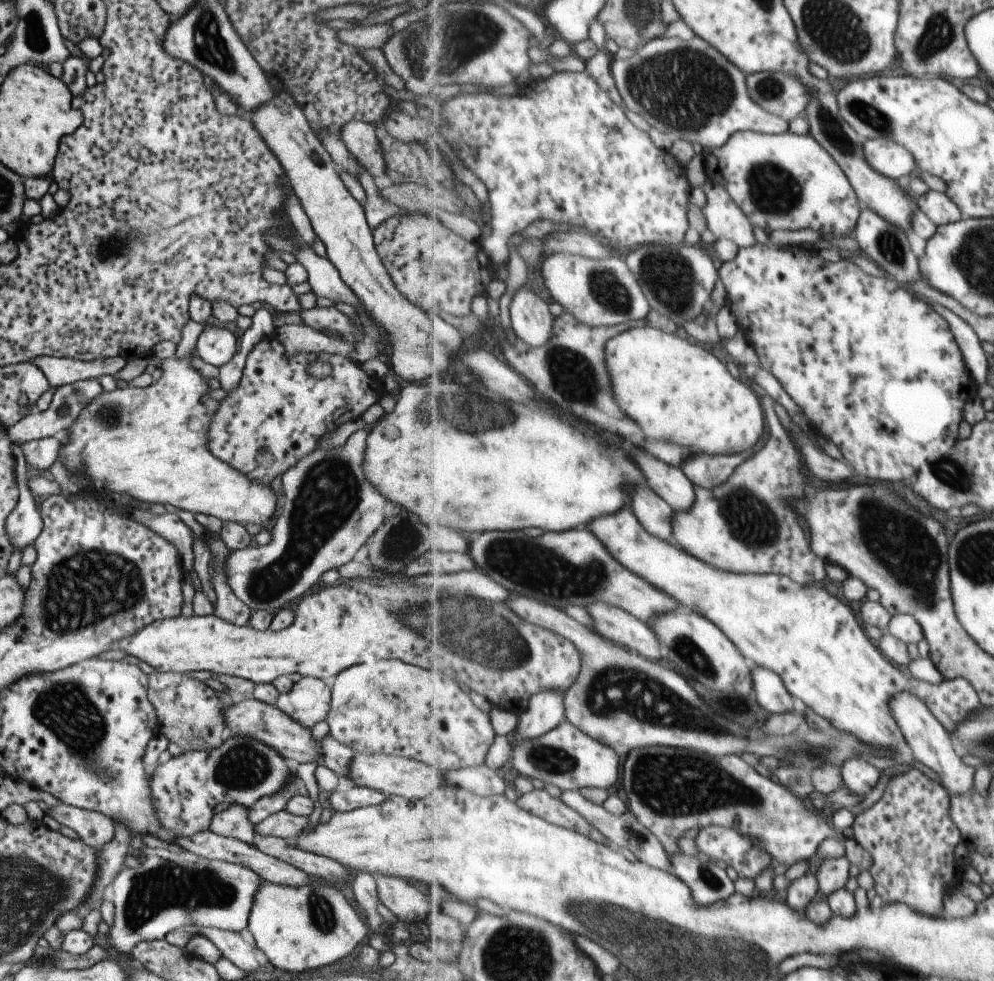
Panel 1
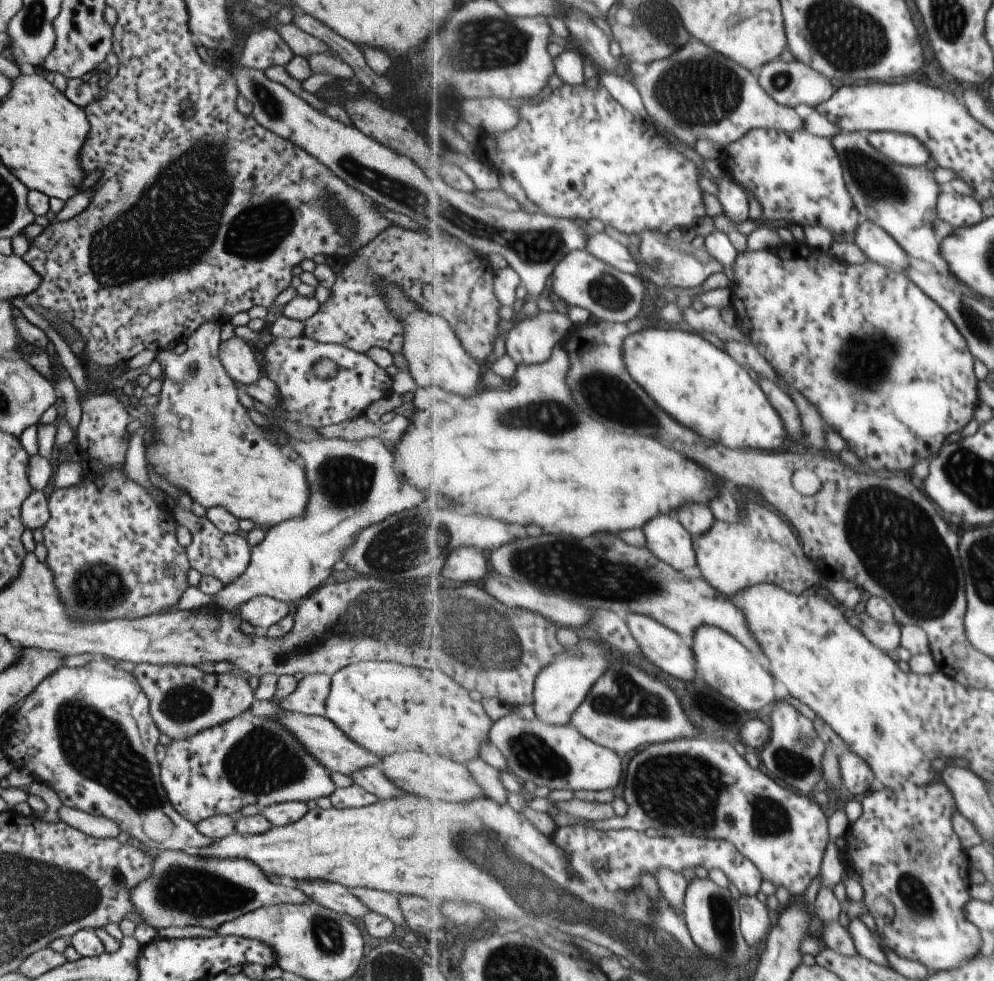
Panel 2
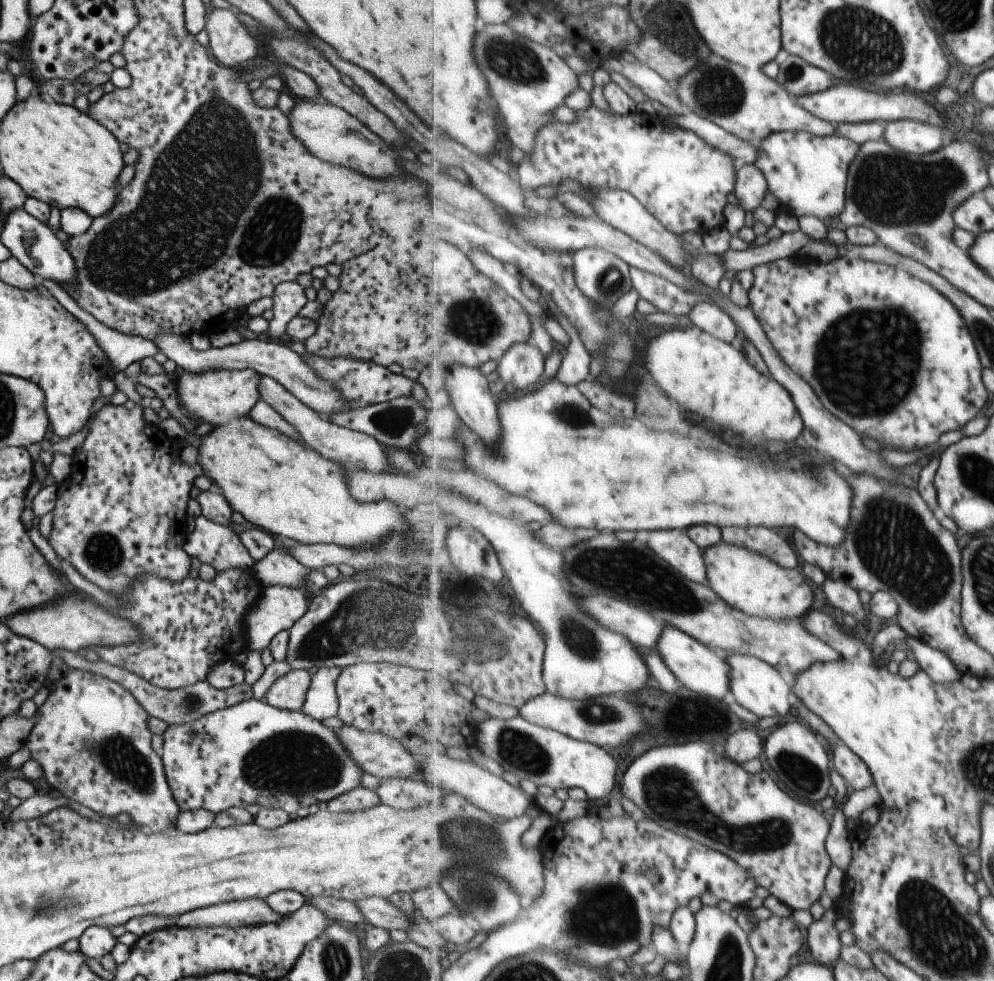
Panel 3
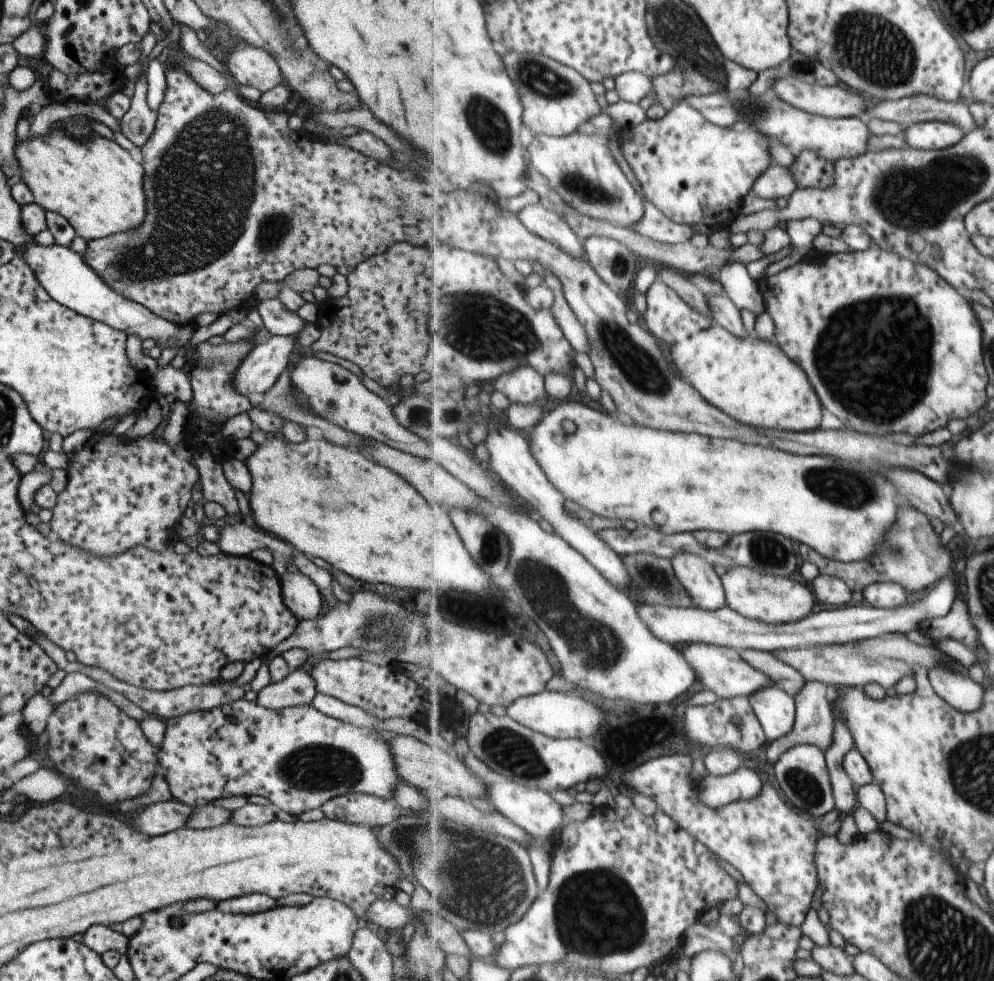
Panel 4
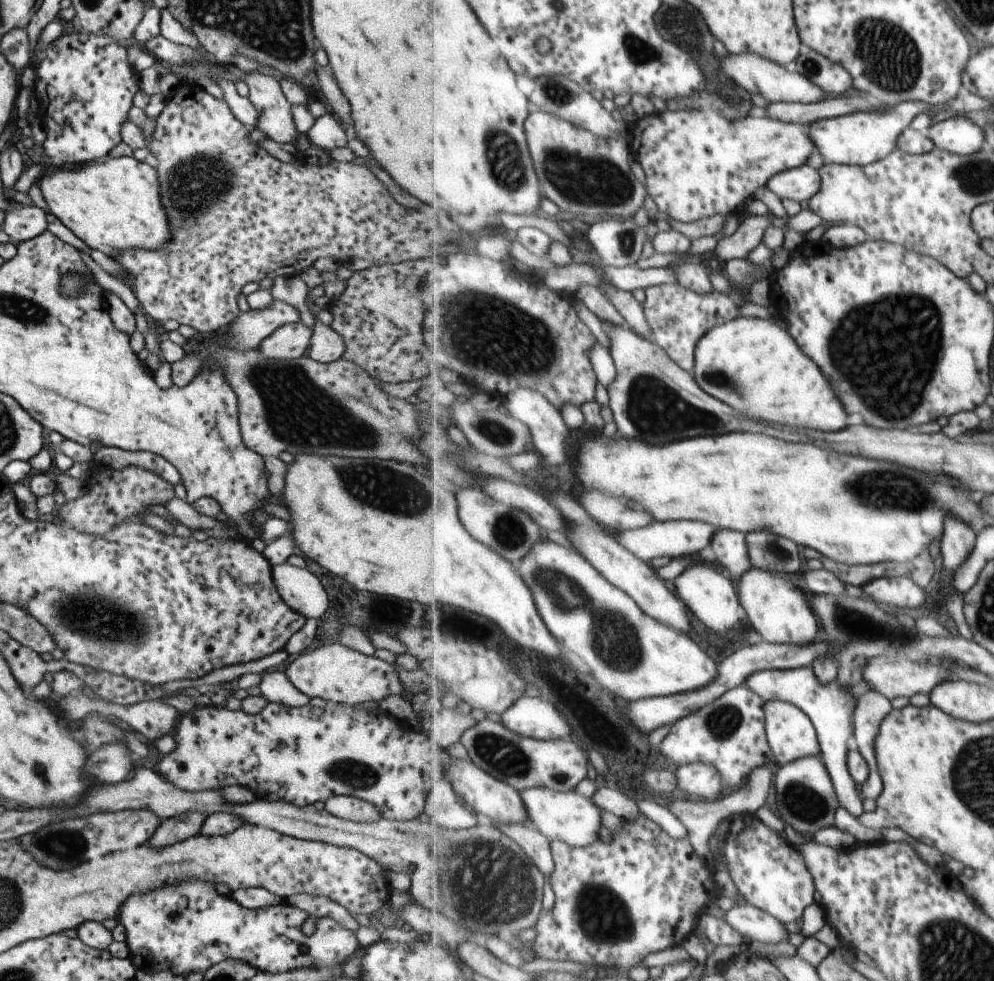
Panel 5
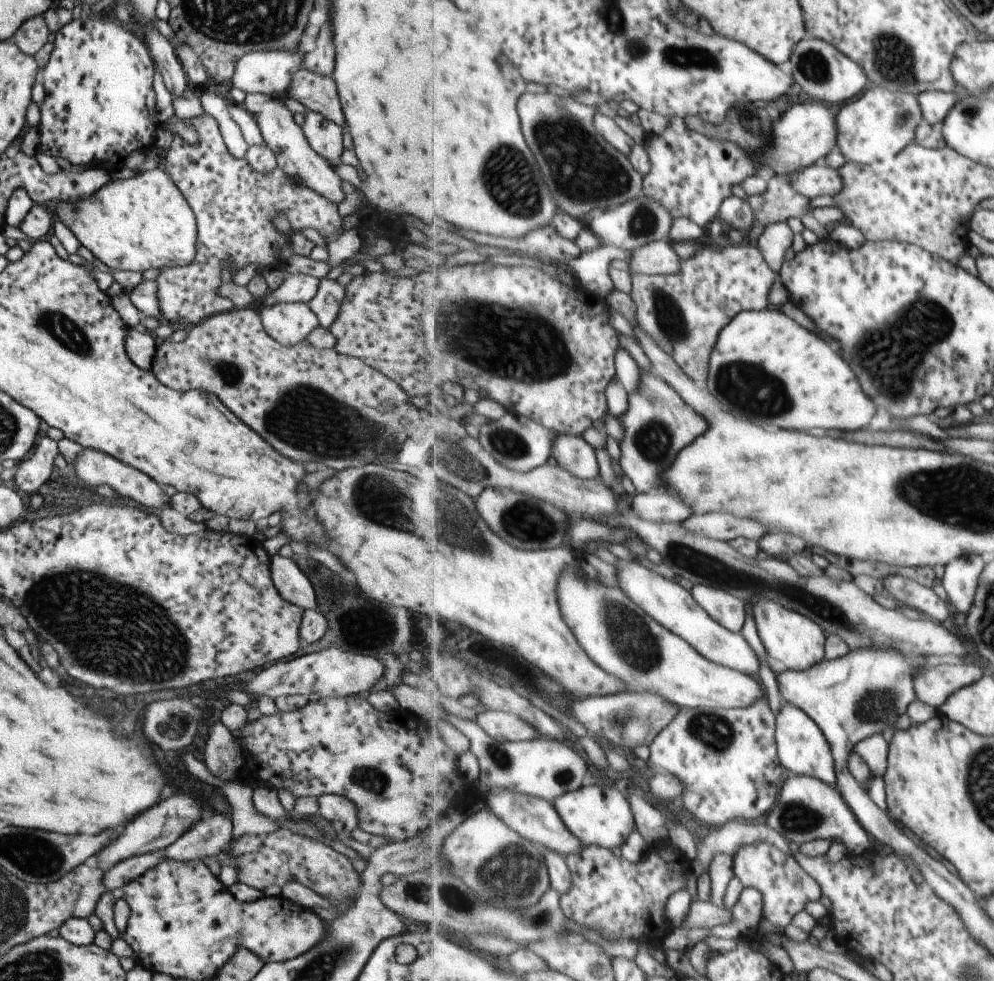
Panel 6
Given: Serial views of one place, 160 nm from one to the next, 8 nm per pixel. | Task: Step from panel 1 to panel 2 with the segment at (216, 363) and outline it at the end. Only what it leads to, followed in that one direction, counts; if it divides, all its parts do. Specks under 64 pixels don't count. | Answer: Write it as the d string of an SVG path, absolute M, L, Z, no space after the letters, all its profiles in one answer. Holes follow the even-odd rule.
M234 335L226 340L219 341L217 349L219 364L232 378L243 384L255 382L259 377L261 367L255 362L255 356L247 342Z

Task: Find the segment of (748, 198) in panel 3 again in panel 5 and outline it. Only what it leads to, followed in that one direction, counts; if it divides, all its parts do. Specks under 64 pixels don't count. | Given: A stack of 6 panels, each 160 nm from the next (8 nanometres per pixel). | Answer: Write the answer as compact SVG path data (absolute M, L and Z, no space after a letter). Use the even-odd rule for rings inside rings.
M807 164L774 174L766 187L780 199L798 202L809 200L821 188L822 178L818 169Z

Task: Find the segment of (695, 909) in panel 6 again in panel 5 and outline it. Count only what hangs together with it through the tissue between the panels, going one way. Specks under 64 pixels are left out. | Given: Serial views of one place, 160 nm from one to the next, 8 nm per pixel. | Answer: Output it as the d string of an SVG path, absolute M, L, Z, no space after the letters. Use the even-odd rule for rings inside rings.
M749 904L732 907L725 912L725 922L743 936L759 942L786 942L787 932L783 923L772 914Z

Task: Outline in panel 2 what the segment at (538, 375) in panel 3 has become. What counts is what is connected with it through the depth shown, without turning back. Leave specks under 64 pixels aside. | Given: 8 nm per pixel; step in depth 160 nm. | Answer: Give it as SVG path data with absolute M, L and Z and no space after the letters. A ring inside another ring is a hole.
M540 310L537 314L523 317L508 331L505 342L506 353L518 364L537 364L547 362L557 344L565 340L567 334L575 326L568 314L561 314L559 310L546 312Z

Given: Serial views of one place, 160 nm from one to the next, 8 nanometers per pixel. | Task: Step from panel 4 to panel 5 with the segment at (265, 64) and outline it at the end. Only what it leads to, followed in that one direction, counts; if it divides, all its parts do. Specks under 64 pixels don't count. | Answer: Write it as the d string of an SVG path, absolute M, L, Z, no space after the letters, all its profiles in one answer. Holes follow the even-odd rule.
M254 70L245 75L244 83L248 88L249 102L251 102L258 112L256 126L265 133L266 138L273 140L273 142L290 143L295 148L298 148L298 145L293 142L296 128L290 113L292 105L285 100L278 81L269 76L269 74L263 74L259 70Z

